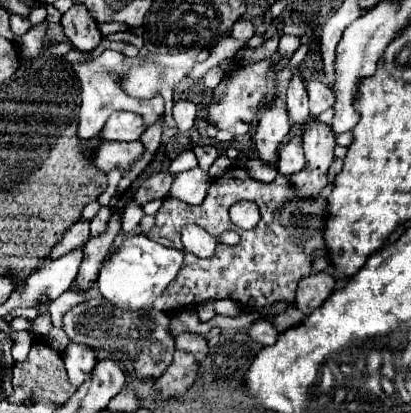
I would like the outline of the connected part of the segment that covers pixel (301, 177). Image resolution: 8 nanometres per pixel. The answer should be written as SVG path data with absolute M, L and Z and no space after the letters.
M309 117L303 123L301 137L303 137L307 165L303 167L303 171L291 177L291 183L295 185L299 197L313 197L329 183L327 169L333 161L335 135L331 133L329 125L319 123L317 117Z

